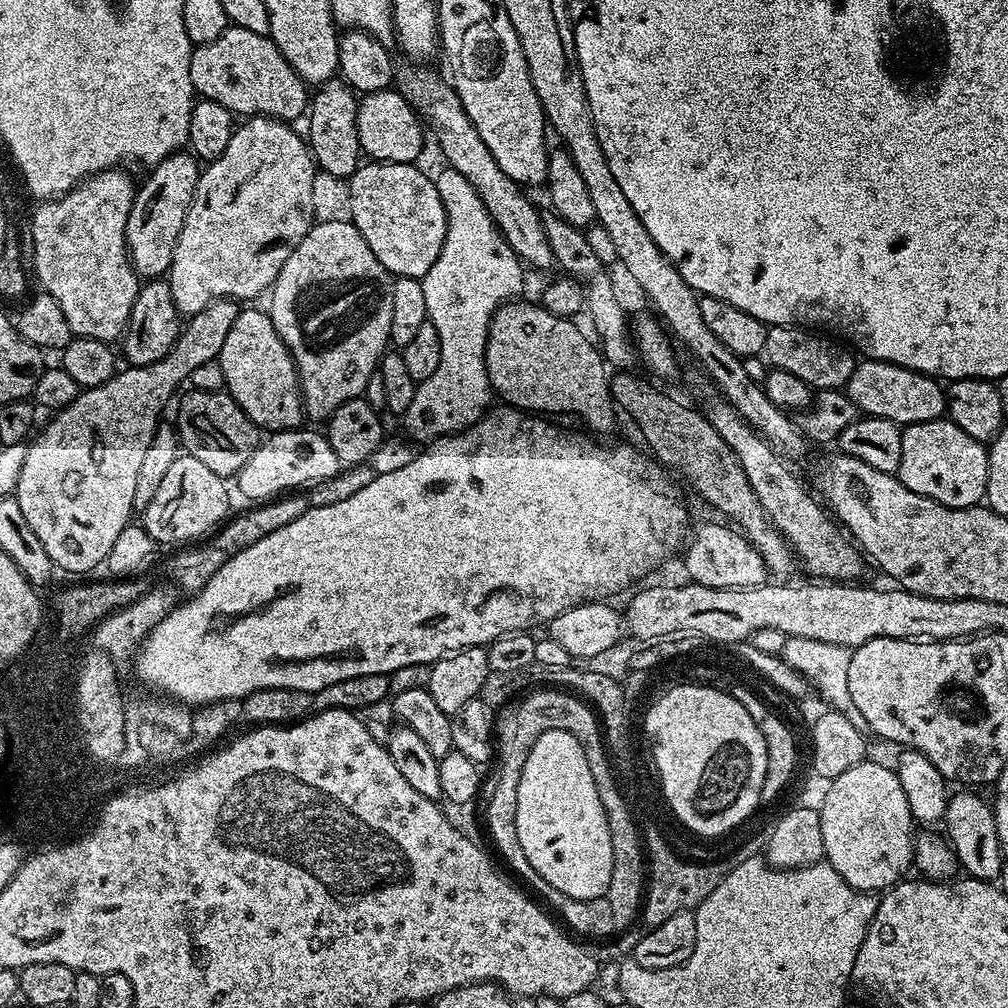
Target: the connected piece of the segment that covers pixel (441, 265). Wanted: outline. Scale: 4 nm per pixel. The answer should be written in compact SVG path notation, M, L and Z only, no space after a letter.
M447 166L441 169L440 173L435 173L434 179L438 186L438 198L442 198L442 206L446 210L446 242L442 242L442 254L438 254L438 262L430 266L422 283L426 294L428 323L438 330L438 338L442 342L442 362L438 362L438 370L434 370L430 378L417 383L414 402L410 402L410 410L406 410L402 417L402 423L408 427L407 435L413 441L423 442L438 440L441 436L453 436L455 432L476 424L489 411L494 393L486 370L488 327L496 311L519 297L516 295L524 288L526 273L525 265L504 241L474 186L470 186L470 182L466 182L458 170Z

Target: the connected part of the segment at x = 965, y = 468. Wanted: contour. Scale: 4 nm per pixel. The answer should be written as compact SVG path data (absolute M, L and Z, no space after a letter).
M947 418L909 424L902 431L902 462L898 462L895 475L900 477L906 490L914 490L914 494L945 504L947 508L975 508L985 499L988 450L981 441L970 438L966 430Z

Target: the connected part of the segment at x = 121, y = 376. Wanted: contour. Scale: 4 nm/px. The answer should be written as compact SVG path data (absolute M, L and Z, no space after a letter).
M216 300L206 310L187 317L181 327L176 345L158 362L153 364L137 364L117 371L102 386L85 388L64 408L55 413L56 416L28 444L26 462L22 462L22 474L18 474L18 486L14 493L18 506L22 506L22 514L30 526L32 535L42 542L46 554L50 554L53 565L64 572L88 572L105 563L110 554L110 546L114 546L118 534L133 519L134 489L138 482L138 470L146 455L146 449L154 438L156 428L162 422L160 416L168 399L177 395L176 387L187 381L202 362L217 359L222 350L222 342L230 335L230 326L234 326L234 318L242 308L237 301Z

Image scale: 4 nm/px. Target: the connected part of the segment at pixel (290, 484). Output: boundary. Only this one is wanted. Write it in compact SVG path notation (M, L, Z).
M301 426L289 432L271 433L260 443L254 454L250 454L250 462L234 477L234 488L236 484L237 490L252 500L248 502L267 502L289 490L304 490L326 478L334 478L341 470L340 459L334 454L334 446L330 446L327 435Z

